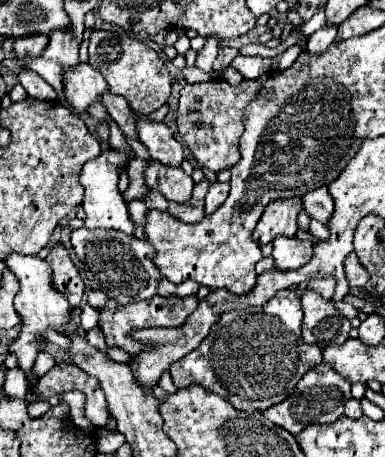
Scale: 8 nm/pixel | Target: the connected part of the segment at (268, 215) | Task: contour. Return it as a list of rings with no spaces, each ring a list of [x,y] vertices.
[[[299,196],[273,200],[265,208],[261,220],[257,222],[253,230],[253,240],[263,246],[267,242],[273,242],[277,236],[293,238],[299,230],[297,216],[301,210],[303,210],[303,200]]]

